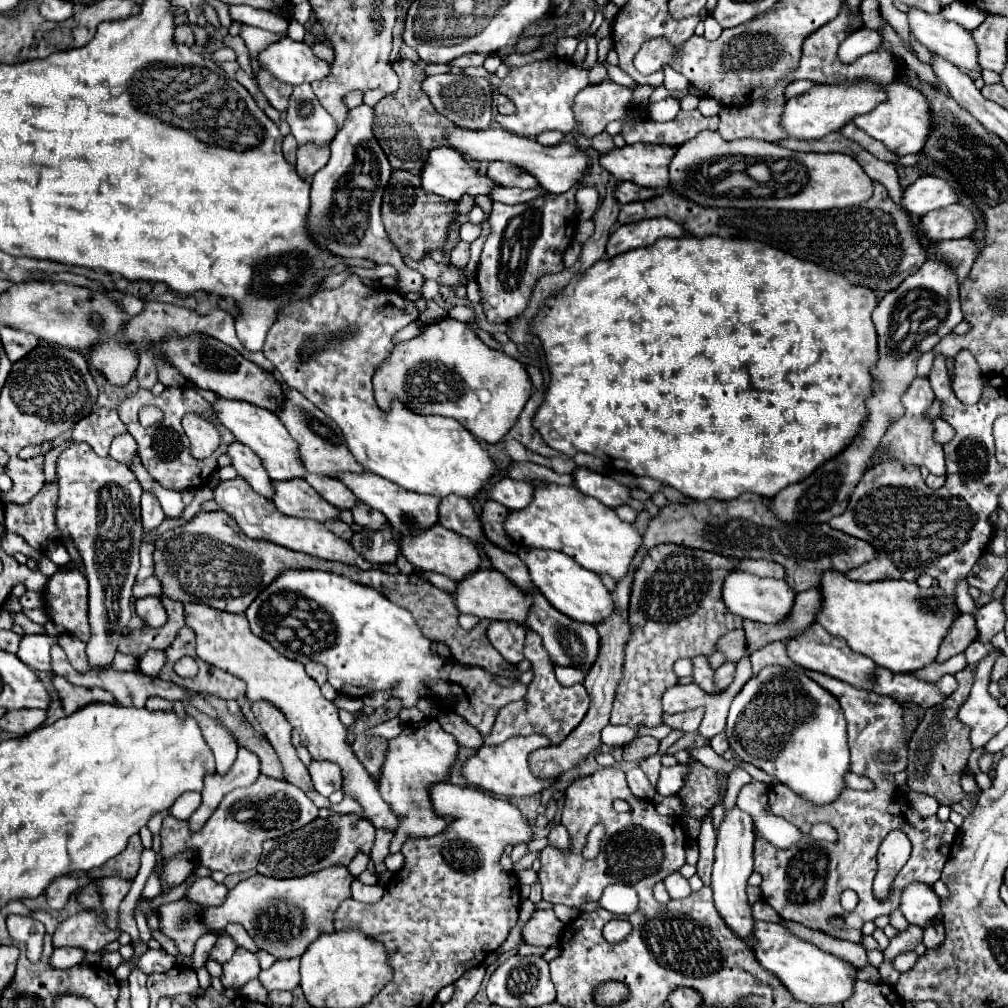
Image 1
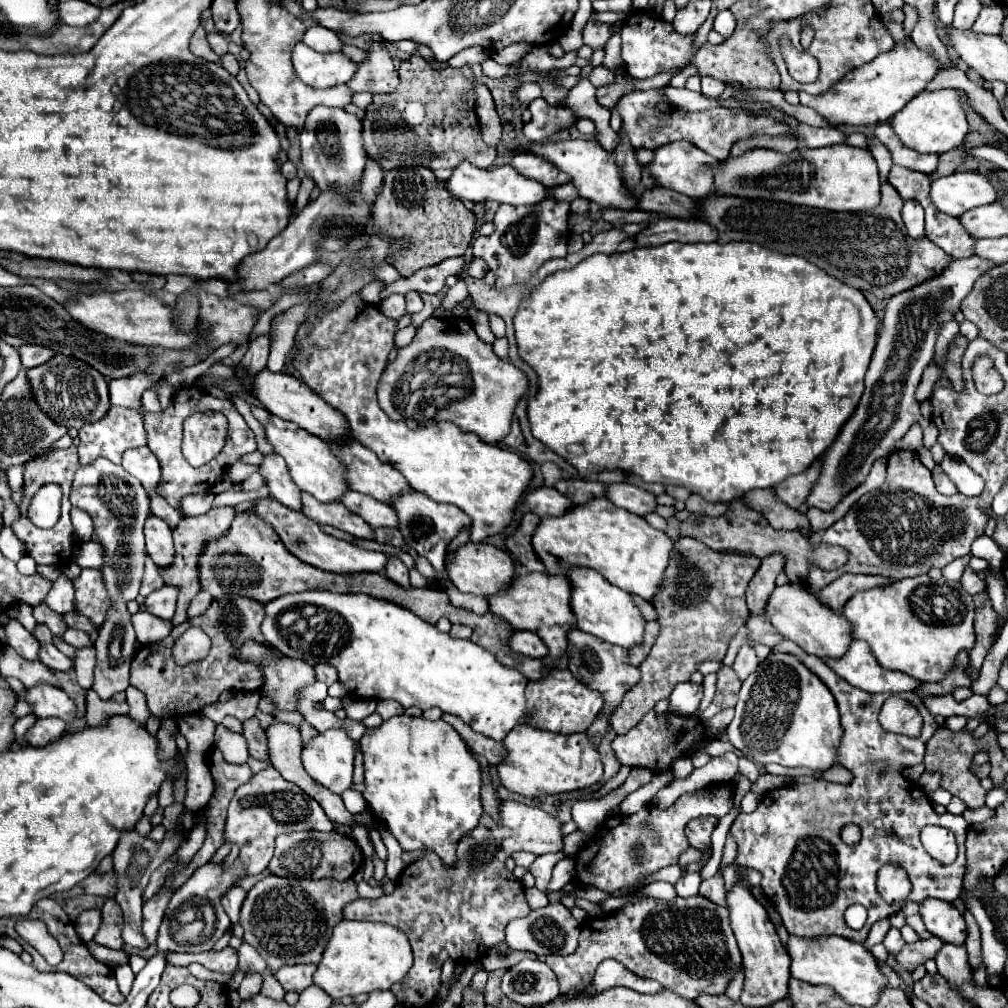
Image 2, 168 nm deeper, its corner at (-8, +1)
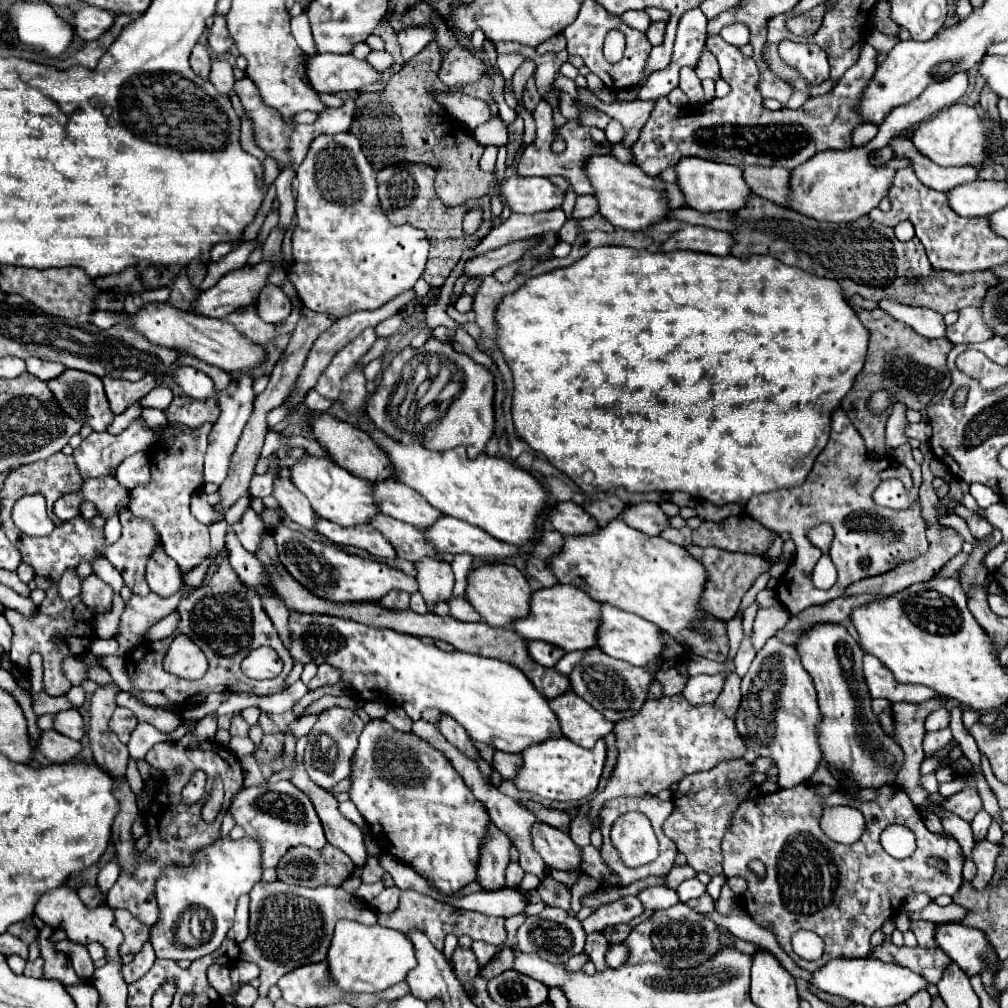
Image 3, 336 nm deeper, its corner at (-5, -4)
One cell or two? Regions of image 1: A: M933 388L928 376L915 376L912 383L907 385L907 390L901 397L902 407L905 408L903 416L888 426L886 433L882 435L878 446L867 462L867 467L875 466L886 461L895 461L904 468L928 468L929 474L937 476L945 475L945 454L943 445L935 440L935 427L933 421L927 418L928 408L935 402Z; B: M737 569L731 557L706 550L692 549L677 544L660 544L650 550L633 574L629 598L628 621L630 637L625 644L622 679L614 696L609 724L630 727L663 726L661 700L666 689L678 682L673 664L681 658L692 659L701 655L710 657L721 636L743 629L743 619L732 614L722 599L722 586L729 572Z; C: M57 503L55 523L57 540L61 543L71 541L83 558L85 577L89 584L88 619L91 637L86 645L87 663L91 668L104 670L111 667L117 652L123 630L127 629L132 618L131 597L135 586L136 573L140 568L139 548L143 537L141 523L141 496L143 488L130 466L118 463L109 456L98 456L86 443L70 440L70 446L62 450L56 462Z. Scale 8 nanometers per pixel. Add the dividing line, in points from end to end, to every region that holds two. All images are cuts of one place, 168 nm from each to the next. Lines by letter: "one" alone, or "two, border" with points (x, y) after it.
A: one
B: one
C: one

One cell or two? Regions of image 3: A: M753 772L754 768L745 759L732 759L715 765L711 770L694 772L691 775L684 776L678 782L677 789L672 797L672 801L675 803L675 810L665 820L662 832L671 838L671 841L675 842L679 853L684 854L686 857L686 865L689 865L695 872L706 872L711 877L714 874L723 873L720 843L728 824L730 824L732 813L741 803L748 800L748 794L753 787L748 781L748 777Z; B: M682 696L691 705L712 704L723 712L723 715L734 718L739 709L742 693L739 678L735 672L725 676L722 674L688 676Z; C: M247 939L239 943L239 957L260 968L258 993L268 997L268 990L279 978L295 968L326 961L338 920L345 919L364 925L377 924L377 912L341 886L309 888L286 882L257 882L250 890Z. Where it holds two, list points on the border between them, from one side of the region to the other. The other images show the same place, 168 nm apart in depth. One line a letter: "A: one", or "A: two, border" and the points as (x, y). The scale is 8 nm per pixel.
A: one
B: two, border (726, 676), (723, 679), (720, 691), (714, 699), (714, 703)
C: one

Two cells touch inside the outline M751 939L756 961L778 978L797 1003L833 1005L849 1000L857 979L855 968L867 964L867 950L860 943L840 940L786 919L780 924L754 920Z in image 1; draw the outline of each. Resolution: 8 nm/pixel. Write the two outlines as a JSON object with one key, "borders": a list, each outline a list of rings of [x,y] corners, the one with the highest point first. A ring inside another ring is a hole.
{"borders":[[[[784,919],[780,925],[788,930],[792,936],[797,936],[801,940],[806,940],[821,950],[829,954],[834,954],[837,958],[845,960],[852,967],[863,967],[867,964],[867,950],[860,943],[852,943],[847,940],[840,940],[819,930],[806,928],[799,922],[788,921]]],[[[754,920],[751,939],[756,961],[778,978],[795,1002],[833,1005],[845,1002],[853,995],[853,983],[857,979],[855,967],[806,940],[792,936],[779,923]]]]}

